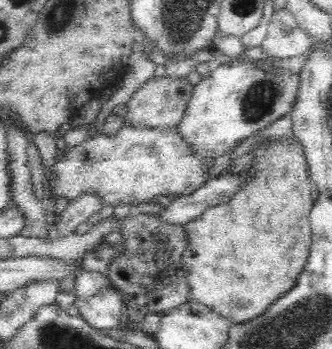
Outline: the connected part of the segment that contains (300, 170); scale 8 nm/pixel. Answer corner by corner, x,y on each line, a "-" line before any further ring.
257,133
245,147
249,165
241,169
237,189
229,201
207,207
192,220
180,226
187,234
188,244
180,262
189,299
233,320
242,322
259,315
276,297
286,292
301,273
308,260
312,229
309,214
314,207
311,199
311,180
303,142
293,133
275,136

